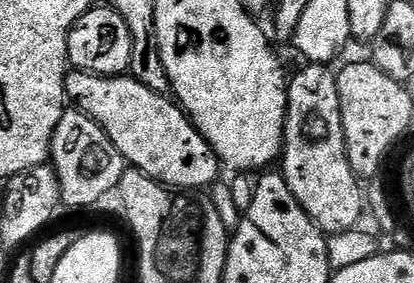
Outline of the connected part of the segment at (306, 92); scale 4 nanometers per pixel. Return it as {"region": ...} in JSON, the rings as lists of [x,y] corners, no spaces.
{"region":[[[305,65],[297,76],[288,80],[289,104],[285,110],[285,146],[281,148],[280,174],[291,189],[295,201],[322,231],[334,235],[340,231],[352,231],[358,226],[363,215],[363,187],[351,169],[339,105],[339,89],[334,68],[329,65]]]}

